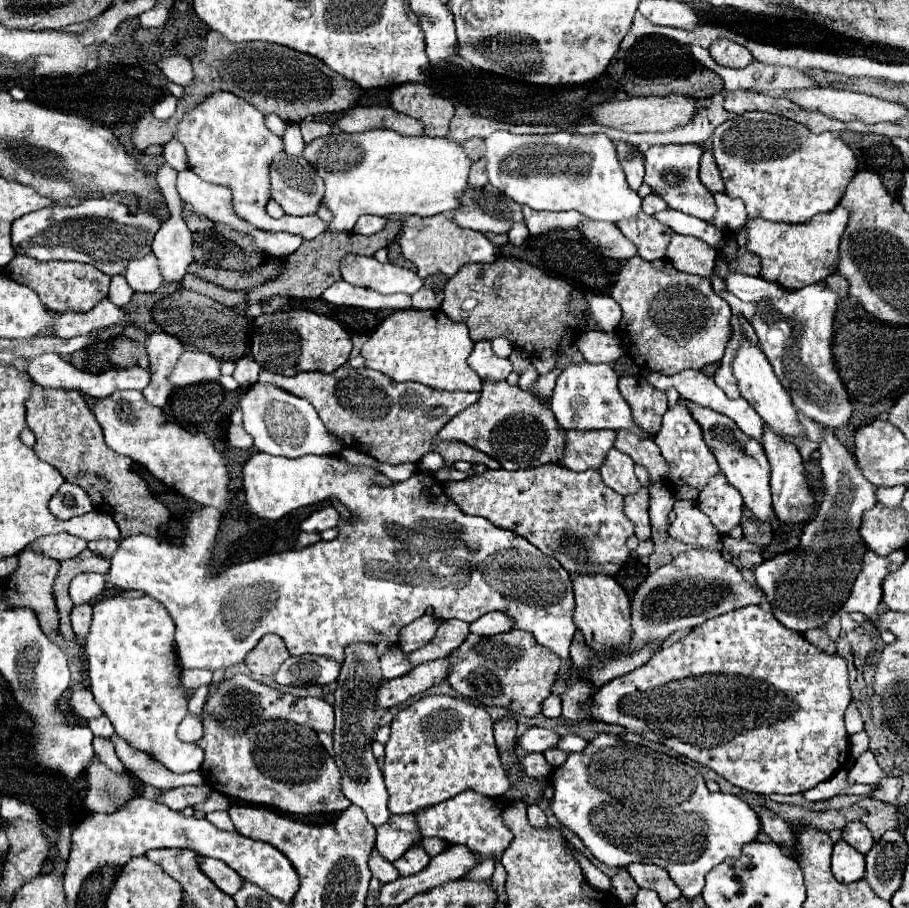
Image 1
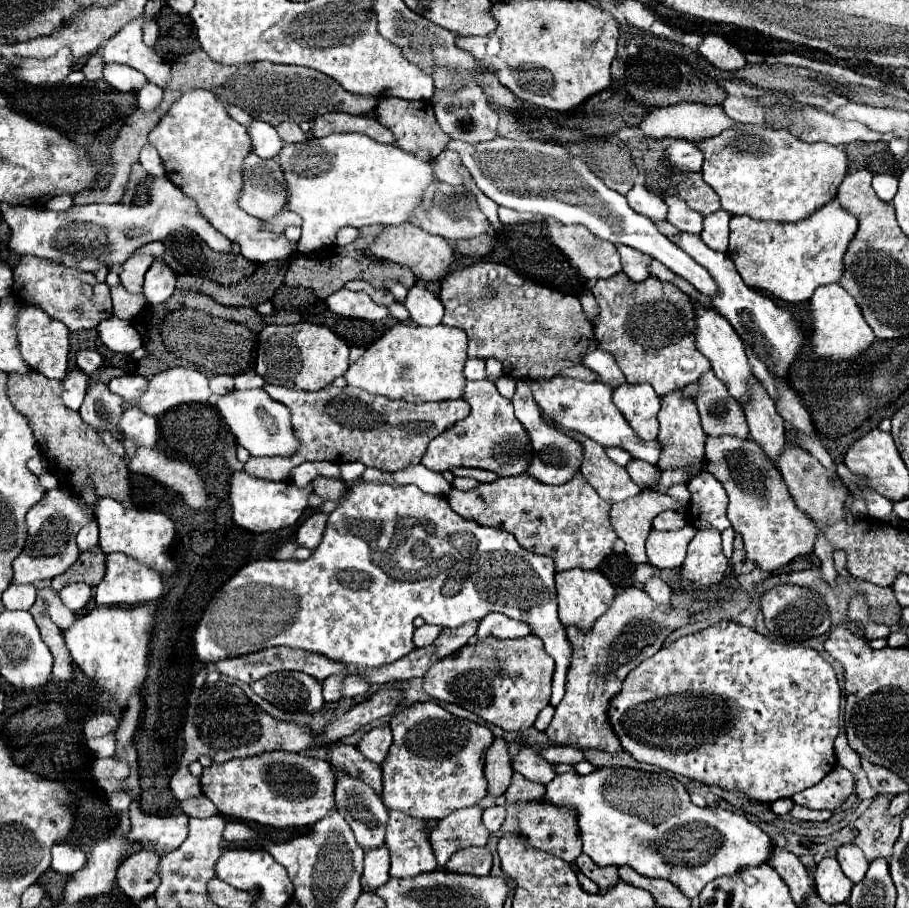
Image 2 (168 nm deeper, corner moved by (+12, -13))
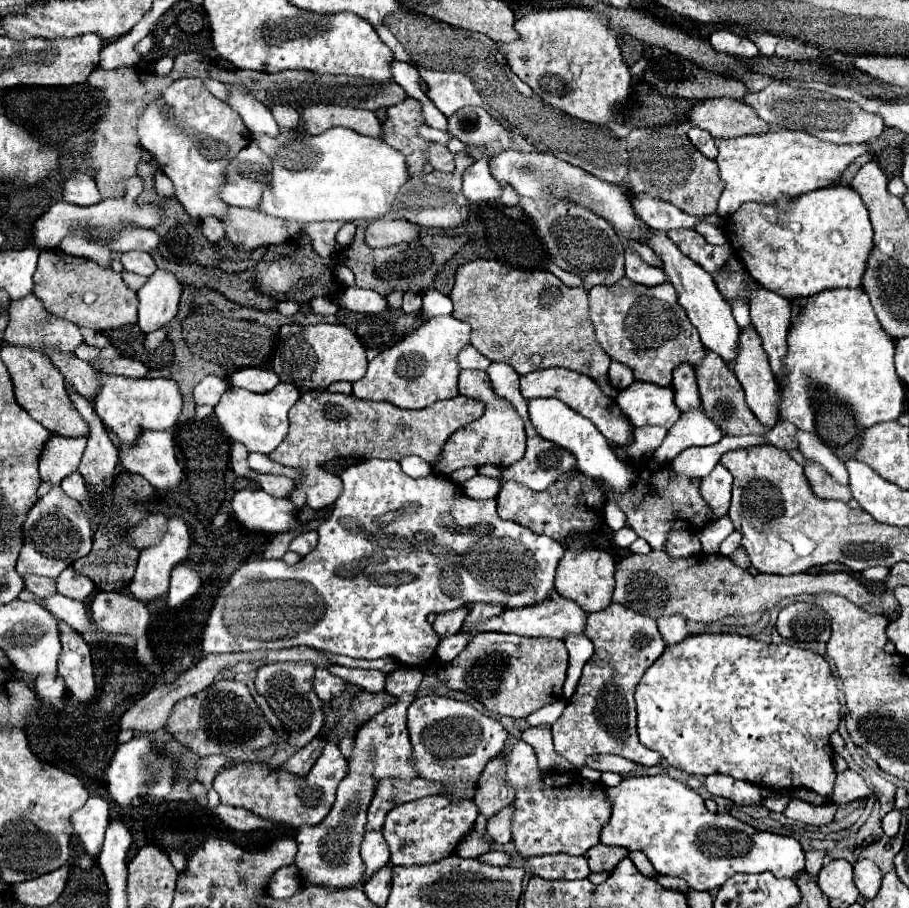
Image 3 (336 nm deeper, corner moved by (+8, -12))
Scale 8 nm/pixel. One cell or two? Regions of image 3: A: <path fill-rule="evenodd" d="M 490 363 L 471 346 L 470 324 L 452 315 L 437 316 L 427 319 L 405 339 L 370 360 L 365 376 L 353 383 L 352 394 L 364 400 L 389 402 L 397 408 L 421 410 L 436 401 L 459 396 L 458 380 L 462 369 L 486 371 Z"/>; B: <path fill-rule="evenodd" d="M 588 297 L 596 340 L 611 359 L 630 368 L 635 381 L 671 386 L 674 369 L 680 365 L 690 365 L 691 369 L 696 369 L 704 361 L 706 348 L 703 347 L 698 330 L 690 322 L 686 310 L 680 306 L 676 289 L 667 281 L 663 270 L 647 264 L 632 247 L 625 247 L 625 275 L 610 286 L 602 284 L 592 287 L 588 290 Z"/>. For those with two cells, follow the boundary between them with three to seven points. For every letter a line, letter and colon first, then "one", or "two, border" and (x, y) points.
A: two, border (470, 345), (468, 344), (457, 355), (457, 363), (463, 368)
B: two, border (625, 275), (643, 285), (651, 286), (664, 280), (666, 281)

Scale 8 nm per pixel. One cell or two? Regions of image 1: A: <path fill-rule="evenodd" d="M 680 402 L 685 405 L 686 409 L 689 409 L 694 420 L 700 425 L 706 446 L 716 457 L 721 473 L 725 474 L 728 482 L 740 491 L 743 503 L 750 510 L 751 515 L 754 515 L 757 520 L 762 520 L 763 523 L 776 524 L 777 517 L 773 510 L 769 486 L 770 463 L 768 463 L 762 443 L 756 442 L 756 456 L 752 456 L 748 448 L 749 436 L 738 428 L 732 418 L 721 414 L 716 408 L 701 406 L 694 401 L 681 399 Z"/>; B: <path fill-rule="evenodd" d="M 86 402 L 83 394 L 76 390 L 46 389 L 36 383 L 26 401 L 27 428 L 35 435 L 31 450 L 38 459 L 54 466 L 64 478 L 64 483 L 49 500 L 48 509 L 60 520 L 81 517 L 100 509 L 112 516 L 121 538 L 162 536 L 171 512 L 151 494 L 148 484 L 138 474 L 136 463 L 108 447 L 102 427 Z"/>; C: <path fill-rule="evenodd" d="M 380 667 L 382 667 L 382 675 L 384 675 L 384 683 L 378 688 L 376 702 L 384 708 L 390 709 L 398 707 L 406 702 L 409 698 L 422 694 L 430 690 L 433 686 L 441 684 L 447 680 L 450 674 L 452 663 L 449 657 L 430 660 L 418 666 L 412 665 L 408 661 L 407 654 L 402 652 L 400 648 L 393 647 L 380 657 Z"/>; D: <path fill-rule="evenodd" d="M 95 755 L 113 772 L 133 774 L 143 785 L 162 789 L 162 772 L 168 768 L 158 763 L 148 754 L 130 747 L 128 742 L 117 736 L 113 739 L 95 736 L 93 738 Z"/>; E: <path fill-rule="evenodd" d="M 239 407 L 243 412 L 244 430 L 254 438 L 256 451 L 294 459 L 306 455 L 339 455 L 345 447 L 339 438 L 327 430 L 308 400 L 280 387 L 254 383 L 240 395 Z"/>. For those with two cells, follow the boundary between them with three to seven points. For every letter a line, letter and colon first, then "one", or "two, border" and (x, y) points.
A: one
B: two, border (64, 481), (75, 483), (89, 497), (91, 504), (95, 508)
C: two, border (415, 667), (403, 675), (385, 679)
D: two, border (113, 739), (115, 753), (125, 770)
E: one

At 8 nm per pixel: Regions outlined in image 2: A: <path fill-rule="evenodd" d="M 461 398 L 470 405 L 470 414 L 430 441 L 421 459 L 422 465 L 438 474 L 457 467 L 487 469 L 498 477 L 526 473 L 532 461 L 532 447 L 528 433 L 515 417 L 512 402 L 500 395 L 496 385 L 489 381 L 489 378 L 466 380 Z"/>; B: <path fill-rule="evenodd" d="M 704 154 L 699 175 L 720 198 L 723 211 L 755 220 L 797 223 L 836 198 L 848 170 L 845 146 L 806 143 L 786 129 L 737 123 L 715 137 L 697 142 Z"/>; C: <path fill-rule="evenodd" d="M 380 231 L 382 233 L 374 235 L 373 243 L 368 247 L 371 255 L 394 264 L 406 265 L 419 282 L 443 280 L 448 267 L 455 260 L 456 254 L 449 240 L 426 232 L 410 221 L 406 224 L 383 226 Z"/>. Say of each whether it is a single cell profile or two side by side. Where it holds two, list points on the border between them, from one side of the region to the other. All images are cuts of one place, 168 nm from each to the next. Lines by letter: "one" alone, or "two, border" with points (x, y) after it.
A: one
B: one
C: one

